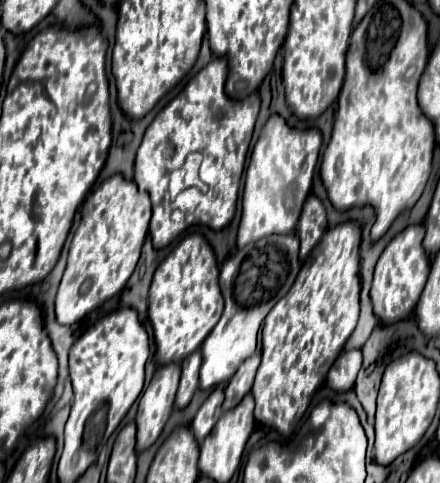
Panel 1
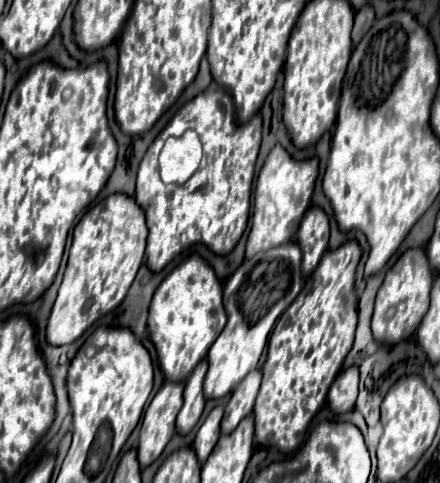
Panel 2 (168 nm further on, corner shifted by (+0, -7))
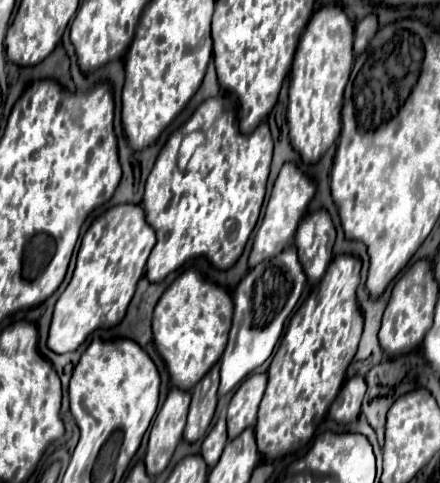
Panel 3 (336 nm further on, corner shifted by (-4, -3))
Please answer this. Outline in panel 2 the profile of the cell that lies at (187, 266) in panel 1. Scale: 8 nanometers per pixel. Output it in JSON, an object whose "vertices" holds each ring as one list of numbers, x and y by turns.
{"vertices":[[192,254,162,280,150,304,150,340,156,346,160,368,166,380,186,382,192,368,206,358,224,324,226,312,222,304,222,284,206,260,202,260,198,254]]}

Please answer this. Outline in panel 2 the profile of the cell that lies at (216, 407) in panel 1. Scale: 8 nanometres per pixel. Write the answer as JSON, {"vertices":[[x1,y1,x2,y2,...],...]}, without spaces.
{"vertices":[[216,406,208,418,204,420,204,424,200,426,198,434,196,434,196,440,194,440,194,450,196,450,196,456,200,460,200,464,206,462,206,458,210,456,212,448,216,446,218,438,220,438,220,420,222,420,222,412,224,408,222,406]]}

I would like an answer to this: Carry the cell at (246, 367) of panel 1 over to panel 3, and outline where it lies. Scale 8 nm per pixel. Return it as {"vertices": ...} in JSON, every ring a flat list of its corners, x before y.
{"vertices":[[250,374,234,392,228,406,228,436,236,438,244,428,256,424,258,404,266,390,266,374]]}

